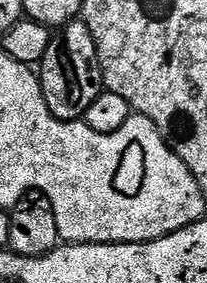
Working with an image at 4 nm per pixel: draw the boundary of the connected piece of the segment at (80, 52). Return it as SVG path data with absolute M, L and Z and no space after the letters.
M75 19L59 28L50 38L50 46L40 66L40 80L48 111L61 121L80 121L88 107L104 92L102 68L98 62L96 43L85 21Z

